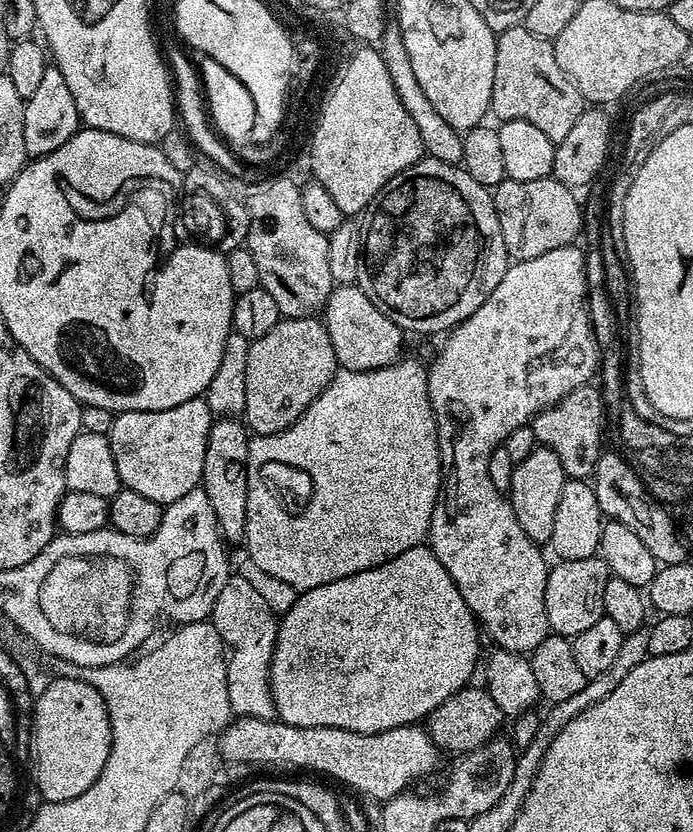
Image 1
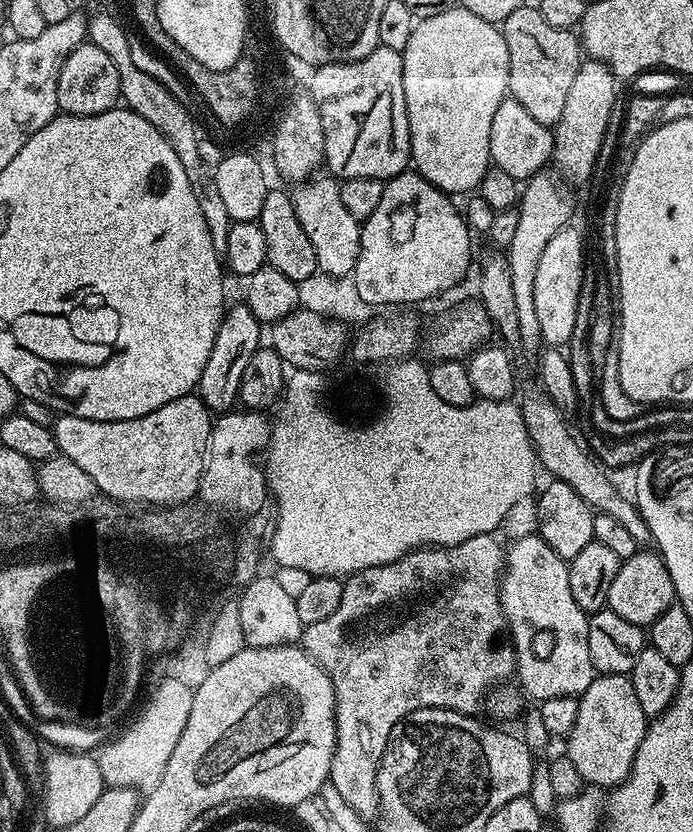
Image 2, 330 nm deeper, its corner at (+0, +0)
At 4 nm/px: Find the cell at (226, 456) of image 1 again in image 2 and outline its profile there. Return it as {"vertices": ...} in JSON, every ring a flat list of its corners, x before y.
{"vertices":[[240,302,227,309,224,320,218,326,218,334,214,338,214,350,210,350,210,358,206,358,206,370,202,370,202,378,198,385,200,401,213,414,223,414,233,407,240,399,242,374,250,358,262,347,260,340,262,325,258,318,249,310,247,303]]}

